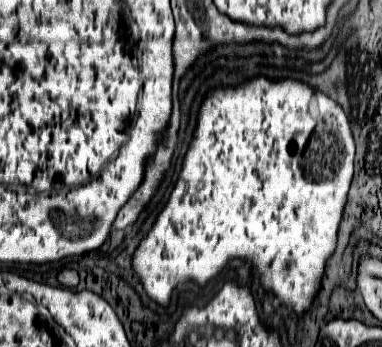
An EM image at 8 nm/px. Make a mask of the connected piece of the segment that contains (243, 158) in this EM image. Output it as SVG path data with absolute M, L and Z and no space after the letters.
M258 76L242 86L236 86L236 88L212 90L200 108L198 130L194 134L192 146L184 158L184 166L182 166L180 178L176 182L176 190L172 192L166 208L162 210L162 214L154 222L148 238L144 238L134 252L134 260L132 260L134 274L140 278L146 294L152 300L166 306L170 302L172 290L180 282L194 278L198 284L206 284L210 278L214 278L224 268L224 264L230 258L242 258L242 260L248 260L254 264L254 268L258 270L258 274L262 278L262 286L272 290L294 312L298 308L308 308L320 288L320 280L322 280L326 262L336 248L336 232L338 232L338 226L342 220L342 210L344 210L346 194L348 194L348 188L352 182L352 172L354 172L354 138L350 132L350 124L348 124L348 118L346 118L344 110L340 108L340 104L334 102L332 98L328 98L326 94L322 94L322 92L316 94L308 84L302 84L298 80L270 82L264 76Z

